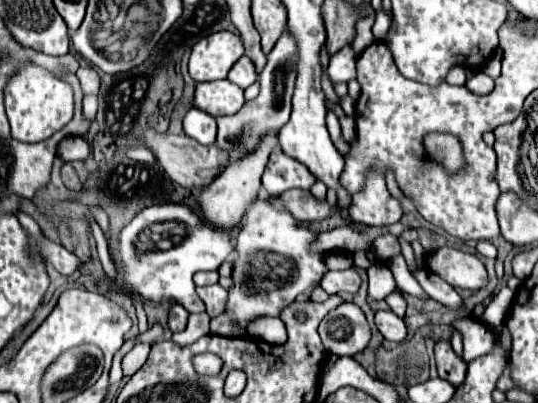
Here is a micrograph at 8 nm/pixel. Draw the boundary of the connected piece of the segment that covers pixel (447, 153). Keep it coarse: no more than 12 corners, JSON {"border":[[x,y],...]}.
{"border":[[452,135],[424,139],[428,155],[456,171],[464,163],[462,147]]}

